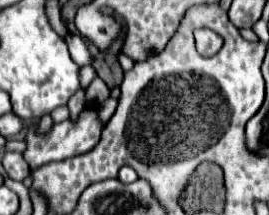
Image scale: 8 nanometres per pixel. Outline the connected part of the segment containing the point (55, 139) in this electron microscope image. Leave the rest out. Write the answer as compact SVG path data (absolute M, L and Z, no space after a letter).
M85 106L77 120L65 120L65 122L59 122L59 124L53 124L49 128L49 132L45 134L39 134L37 132L37 124L31 124L27 128L27 134L25 134L25 144L27 148L23 150L23 158L25 162L31 166L31 168L39 168L39 166L45 166L49 162L61 162L61 160L67 160L67 158L73 158L73 156L79 156L79 154L85 154L89 150L93 150L101 138L101 130L103 130L103 122L99 120L97 116L97 108L93 106Z

